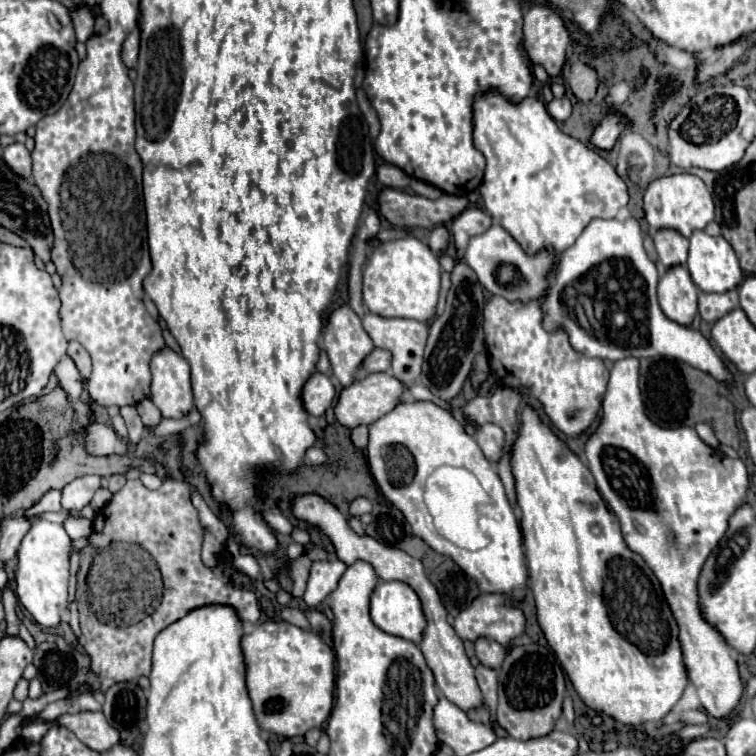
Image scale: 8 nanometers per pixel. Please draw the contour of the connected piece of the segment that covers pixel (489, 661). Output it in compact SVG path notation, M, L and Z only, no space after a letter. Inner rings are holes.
M483 637L475 641L475 655L481 661L481 665L485 665L489 669L499 671L501 663L505 659L505 653L507 653L507 649L503 645L499 645L497 641L483 639Z

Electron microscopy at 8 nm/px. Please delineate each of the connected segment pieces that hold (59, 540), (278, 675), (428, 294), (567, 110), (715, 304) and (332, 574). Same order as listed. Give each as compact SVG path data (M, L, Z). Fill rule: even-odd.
M39 519L29 533L23 537L19 547L19 565L15 569L15 593L21 605L33 615L33 619L43 627L57 627L61 613L69 607L69 555L71 537L59 523Z
M267 621L245 635L241 645L247 665L249 697L263 729L279 737L295 737L325 723L333 703L335 653L317 633L307 633L285 621Z
M415 237L385 241L373 249L363 271L363 303L381 317L407 317L431 321L439 297L441 267L437 255Z
M567 97L563 99L553 99L551 103L547 103L547 111L551 113L551 117L557 121L557 123L563 123L565 119L569 119L571 115L571 101Z
M735 291L725 293L699 293L699 313L705 321L715 323L723 315L727 315L731 309L735 309Z
M313 561L309 571L307 589L303 595L303 601L307 607L317 607L337 585L339 577L345 573L347 565L341 561Z

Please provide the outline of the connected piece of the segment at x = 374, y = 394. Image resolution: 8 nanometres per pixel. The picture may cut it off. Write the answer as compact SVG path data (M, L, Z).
M371 373L371 375L359 377L357 381L341 389L333 409L335 421L347 429L353 429L357 425L369 425L371 421L377 421L379 417L389 413L395 407L395 401L399 401L403 391L405 391L405 385L389 373Z

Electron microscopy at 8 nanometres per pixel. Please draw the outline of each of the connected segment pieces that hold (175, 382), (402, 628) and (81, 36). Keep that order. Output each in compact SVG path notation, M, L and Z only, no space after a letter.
M169 347L159 351L151 361L151 397L163 417L183 419L193 409L191 371L185 357Z
M381 581L377 585L377 589L371 595L371 619L385 633L403 637L415 645L421 643L421 637L423 637L423 631L427 625L417 593L403 581Z
M77 5L73 11L69 11L69 15L73 19L77 39L85 43L87 37L91 37L94 34L95 11L93 11L93 7Z

